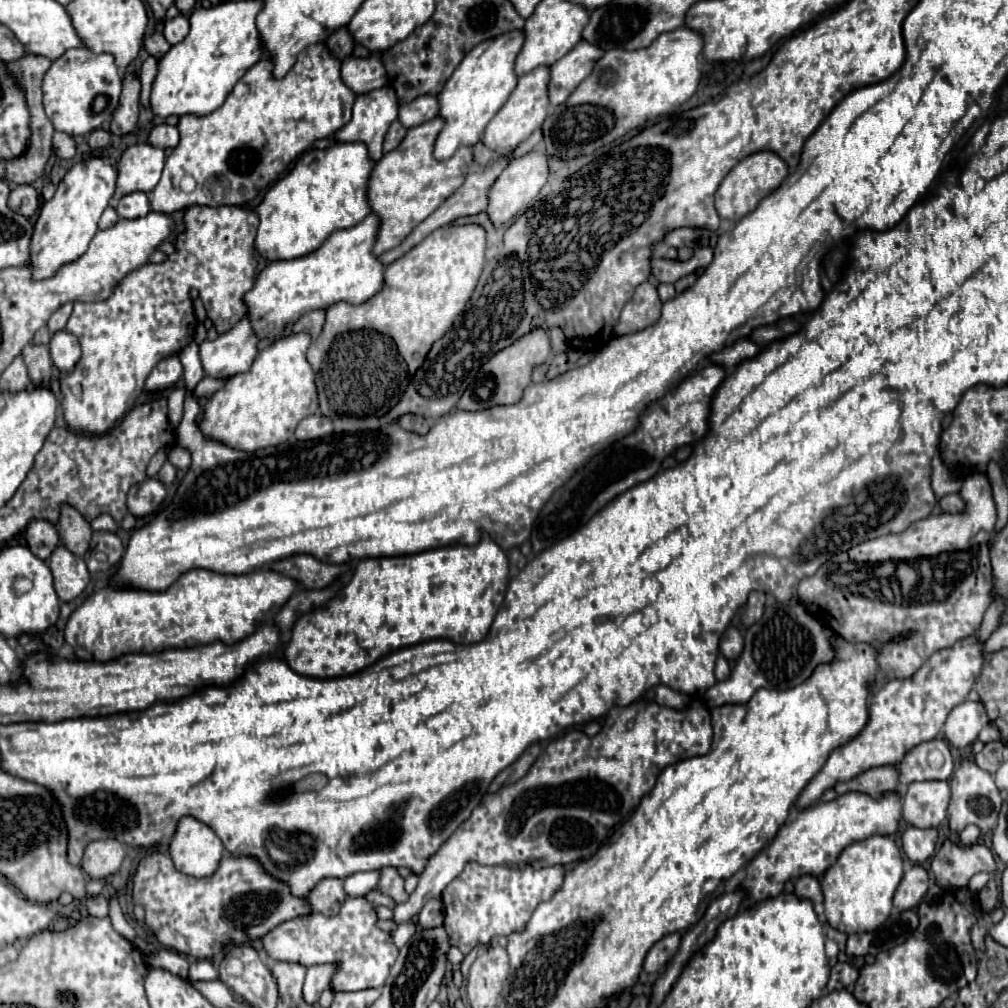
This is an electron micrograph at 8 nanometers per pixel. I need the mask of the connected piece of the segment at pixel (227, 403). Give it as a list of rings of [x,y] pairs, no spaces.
[[[292,333],[260,351],[250,371],[230,377],[224,389],[210,397],[204,409],[204,433],[244,451],[288,441],[296,425],[320,409],[316,373],[306,359],[310,343],[312,337],[308,333]]]

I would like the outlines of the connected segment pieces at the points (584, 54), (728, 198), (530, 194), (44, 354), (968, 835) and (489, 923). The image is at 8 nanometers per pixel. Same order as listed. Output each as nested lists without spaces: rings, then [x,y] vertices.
[[[580,41],[580,45],[576,45],[576,49],[572,49],[560,61],[556,61],[550,67],[552,69],[550,103],[554,107],[564,103],[568,99],[568,95],[576,89],[576,85],[580,85],[580,81],[584,77],[588,77],[588,73],[592,73],[596,61],[602,55],[604,55],[604,51],[600,47],[596,47],[594,43]]]
[[[760,151],[760,153],[752,153],[748,157],[744,157],[720,183],[718,191],[716,191],[716,211],[722,219],[732,219],[732,221],[740,221],[744,215],[748,215],[752,209],[756,209],[756,205],[760,203],[760,199],[764,199],[768,193],[772,193],[774,189],[778,189],[782,185],[782,181],[788,175],[788,167],[786,163],[770,151]]]
[[[532,149],[530,153],[526,153],[520,159],[514,159],[504,173],[496,179],[496,185],[492,185],[492,193],[490,193],[490,205],[488,205],[488,215],[492,219],[492,223],[496,227],[500,227],[502,223],[514,219],[518,215],[518,211],[528,209],[530,201],[534,201],[540,193],[540,189],[546,185],[546,179],[550,175],[550,165],[548,165],[550,155],[546,151],[538,151]]]
[[[28,343],[22,351],[22,357],[28,367],[28,375],[30,375],[32,383],[34,385],[48,385],[50,369],[52,369],[48,347],[40,345],[40,343]]]
[[[968,825],[968,827],[960,833],[960,843],[972,845],[972,843],[978,841],[978,837],[980,837],[980,829],[978,829],[976,825]]]
[[[468,863],[466,869],[456,877],[456,881],[452,881],[442,893],[444,925],[448,925],[448,935],[452,937],[452,945],[458,947],[464,955],[468,955],[472,947],[476,947],[478,943],[488,945],[494,935],[508,935],[516,929],[522,929],[528,917],[532,915],[532,911],[536,909],[536,905],[540,901],[548,901],[548,897],[552,897],[552,893],[560,889],[562,879],[564,879],[564,867],[560,865],[544,867],[544,869],[526,867],[518,871],[518,869],[508,869],[508,867],[498,867],[498,865],[486,867],[480,863]]]

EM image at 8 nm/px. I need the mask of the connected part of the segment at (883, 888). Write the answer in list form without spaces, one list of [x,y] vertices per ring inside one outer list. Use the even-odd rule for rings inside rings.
[[[886,835],[850,843],[836,863],[822,877],[824,909],[828,923],[846,933],[866,933],[878,929],[892,911],[892,895],[902,879],[902,857],[896,843]]]

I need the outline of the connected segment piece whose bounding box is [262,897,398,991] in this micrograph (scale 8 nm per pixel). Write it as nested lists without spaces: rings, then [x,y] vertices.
[[[348,897],[338,915],[324,917],[318,913],[308,913],[294,917],[268,931],[262,937],[262,945],[272,961],[300,963],[304,967],[334,963],[334,991],[360,991],[370,987],[382,987],[398,957],[398,949],[392,943],[392,935],[382,931],[376,923],[376,909],[366,897]]]

